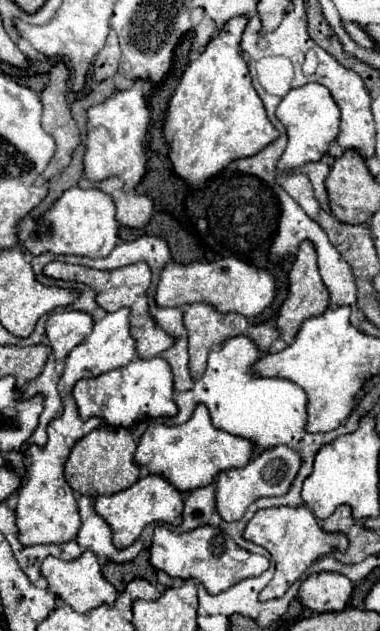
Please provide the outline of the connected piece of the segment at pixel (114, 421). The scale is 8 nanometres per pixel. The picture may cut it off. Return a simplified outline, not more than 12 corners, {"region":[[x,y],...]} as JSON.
{"region":[[135,358],[73,388],[81,420],[133,430],[177,414],[173,374]]}

